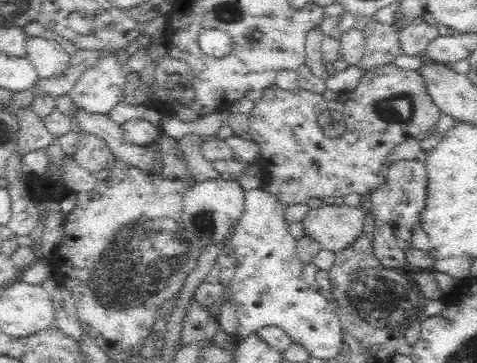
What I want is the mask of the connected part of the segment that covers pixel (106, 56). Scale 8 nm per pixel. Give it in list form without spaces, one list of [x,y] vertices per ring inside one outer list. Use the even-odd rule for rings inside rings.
[[[103,49],[68,92],[75,106],[89,112],[108,114],[119,101],[127,68],[119,63],[115,52]]]

